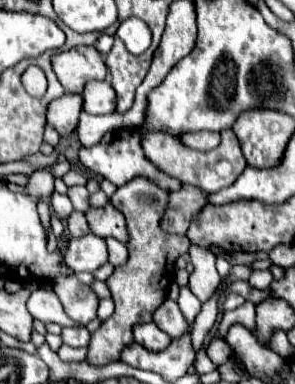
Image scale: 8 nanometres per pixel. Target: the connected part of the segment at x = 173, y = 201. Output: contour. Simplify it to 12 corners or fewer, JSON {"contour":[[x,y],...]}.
{"contour":[[184,184],[168,194],[160,222],[166,234],[186,234],[206,194]]}

